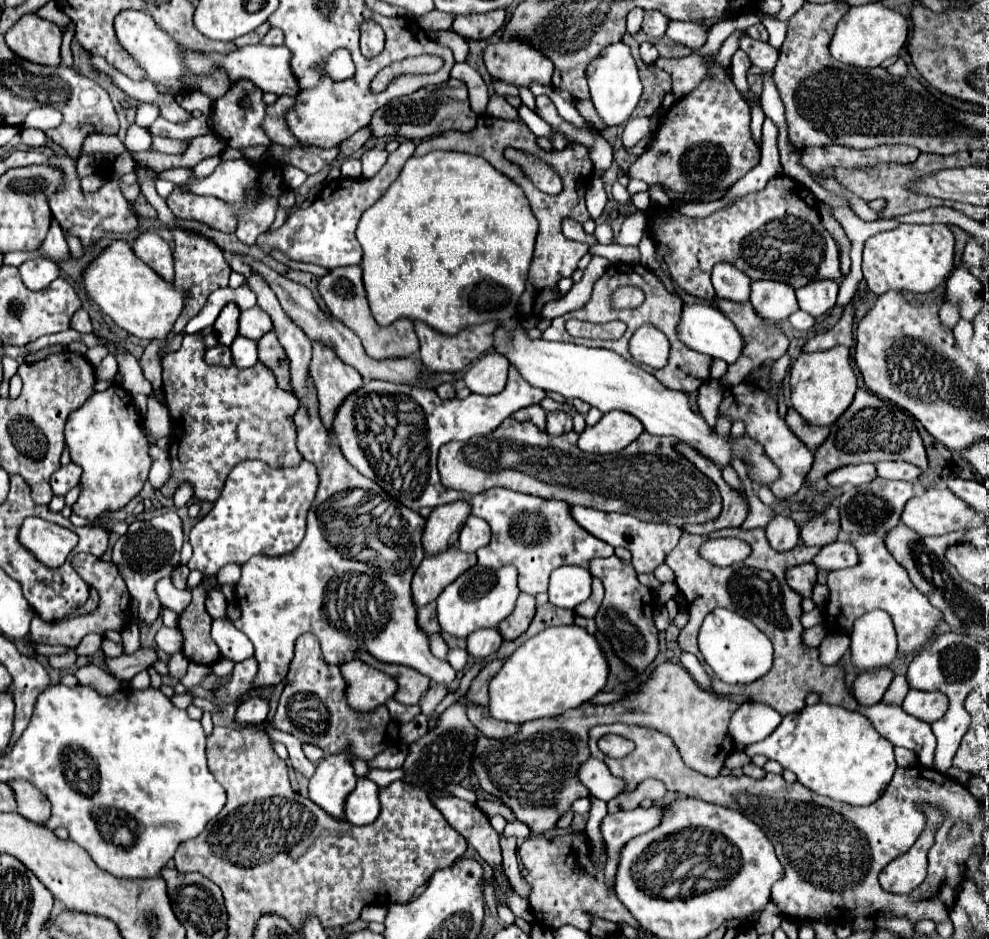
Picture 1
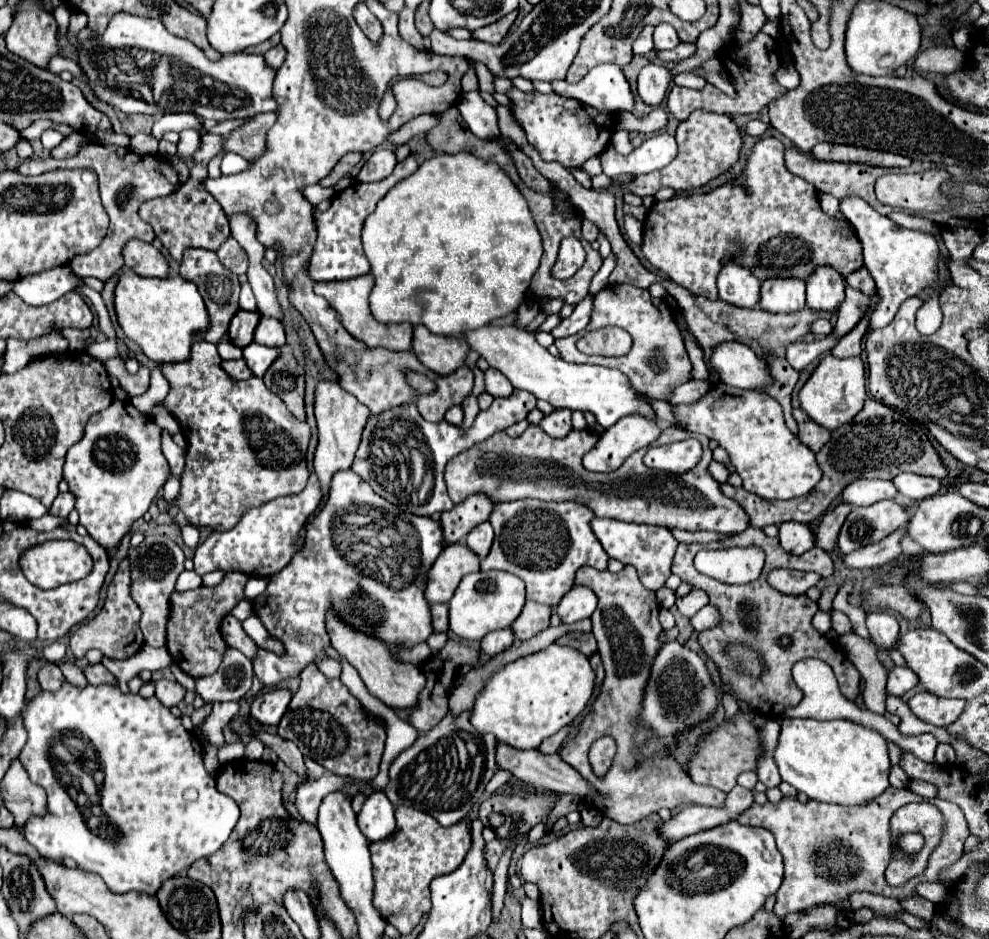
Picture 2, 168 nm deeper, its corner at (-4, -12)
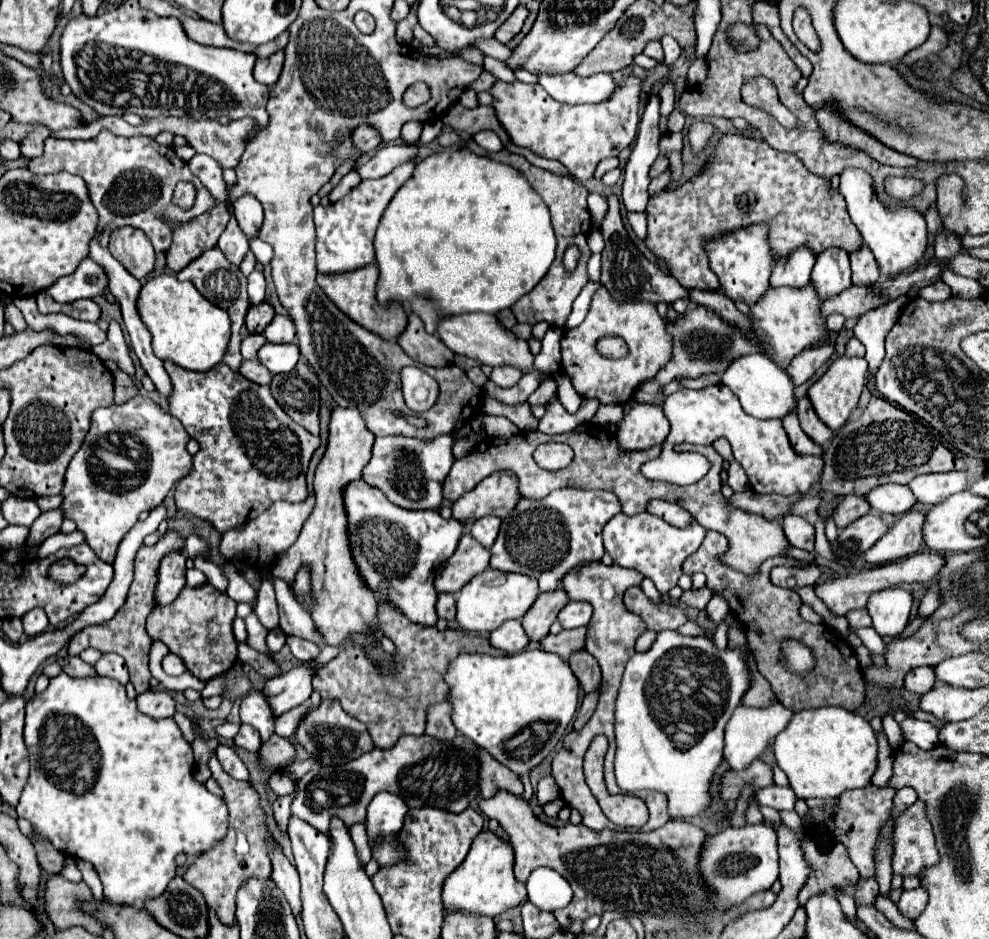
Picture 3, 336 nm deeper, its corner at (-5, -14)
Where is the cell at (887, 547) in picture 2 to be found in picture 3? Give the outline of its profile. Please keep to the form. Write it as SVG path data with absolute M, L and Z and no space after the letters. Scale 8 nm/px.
M905 512L899 518L899 522L893 524L885 532L885 536L869 548L869 552L865 552L865 560L879 566L919 552L925 542L923 522L925 522L925 512Z

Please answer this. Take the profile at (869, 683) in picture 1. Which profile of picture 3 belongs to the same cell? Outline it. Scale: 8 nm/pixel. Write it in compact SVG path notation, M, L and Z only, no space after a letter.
M915 668L905 676L905 690L925 694L929 692L937 682L933 668Z

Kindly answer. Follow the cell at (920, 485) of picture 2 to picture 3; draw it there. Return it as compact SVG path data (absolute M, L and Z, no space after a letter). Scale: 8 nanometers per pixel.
M953 470L945 474L923 474L909 482L909 488L913 490L915 498L923 504L939 504L947 496L967 490L971 484L971 478L965 470Z

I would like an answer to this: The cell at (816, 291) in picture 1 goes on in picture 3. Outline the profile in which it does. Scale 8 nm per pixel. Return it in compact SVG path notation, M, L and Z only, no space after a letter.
M827 248L817 256L817 262L811 272L811 280L821 298L831 298L841 294L851 286L851 268L849 254L841 248Z

